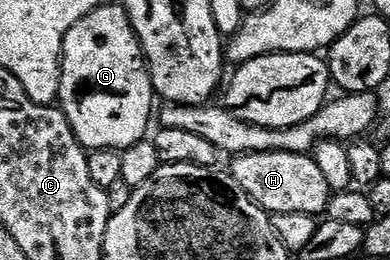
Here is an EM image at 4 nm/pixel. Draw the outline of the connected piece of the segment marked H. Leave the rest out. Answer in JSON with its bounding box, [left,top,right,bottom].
[228,153,331,217]

